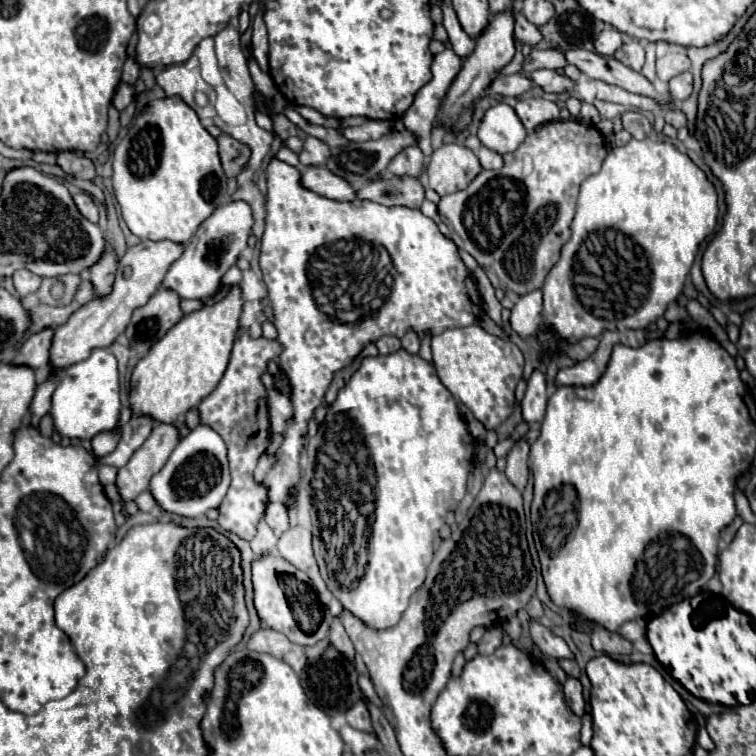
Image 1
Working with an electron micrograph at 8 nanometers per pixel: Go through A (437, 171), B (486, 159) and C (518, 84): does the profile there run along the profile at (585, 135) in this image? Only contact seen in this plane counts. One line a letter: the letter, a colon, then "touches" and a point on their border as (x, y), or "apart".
A: touches (466, 187)
B: touches (497, 168)
C: apart

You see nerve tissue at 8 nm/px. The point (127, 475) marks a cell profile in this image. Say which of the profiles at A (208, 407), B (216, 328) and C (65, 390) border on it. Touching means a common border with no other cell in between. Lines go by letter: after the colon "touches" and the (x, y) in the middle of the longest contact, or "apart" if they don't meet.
A: apart
B: touches (165, 423)
C: apart

